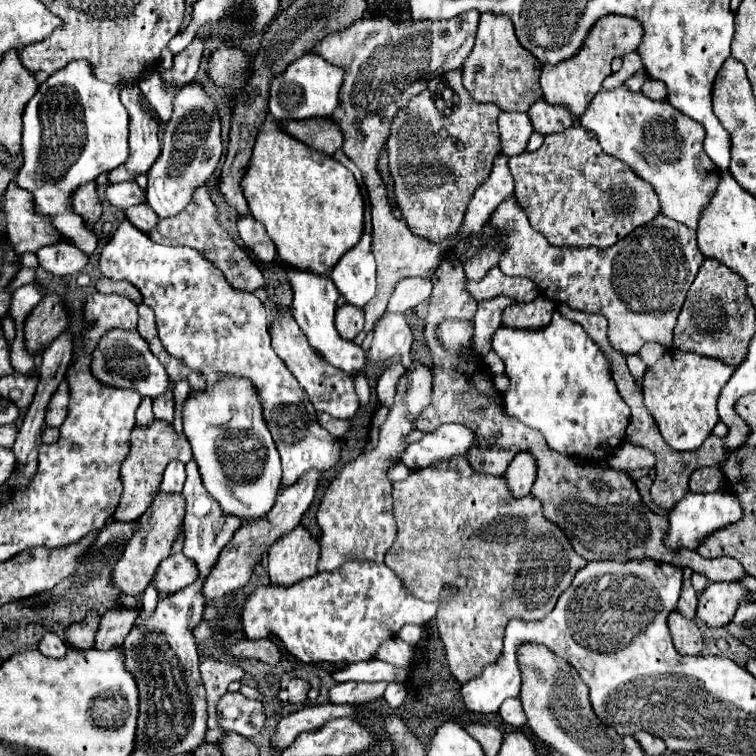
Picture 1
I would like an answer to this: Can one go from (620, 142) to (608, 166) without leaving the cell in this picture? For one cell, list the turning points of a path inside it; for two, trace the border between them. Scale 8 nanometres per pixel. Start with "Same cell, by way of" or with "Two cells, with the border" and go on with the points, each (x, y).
Two cells, with the border (594, 133), (603, 151), (607, 155), (611, 155), (611, 157), (615, 157), (615, 159), (619, 159), (619, 161), (628, 165), (635, 175)

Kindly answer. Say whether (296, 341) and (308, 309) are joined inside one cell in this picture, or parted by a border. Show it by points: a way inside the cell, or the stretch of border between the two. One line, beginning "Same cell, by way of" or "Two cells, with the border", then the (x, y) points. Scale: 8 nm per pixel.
Two cells, with the border (288, 312), (294, 317), (303, 335), (307, 337), (309, 345), (315, 349), (323, 361), (329, 362), (329, 364)

